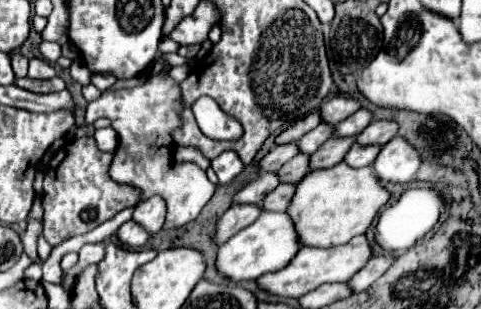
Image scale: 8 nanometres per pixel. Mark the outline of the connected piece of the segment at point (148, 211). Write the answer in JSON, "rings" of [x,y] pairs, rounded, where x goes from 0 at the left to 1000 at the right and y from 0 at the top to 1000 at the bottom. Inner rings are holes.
{"rings":[[[322,631],[322,638],[297,650],[293,663],[281,670],[277,715],[289,722],[289,728],[297,728],[297,741],[306,754],[322,761],[339,735],[339,722],[343,722],[343,683],[347,683],[343,650]]]}

